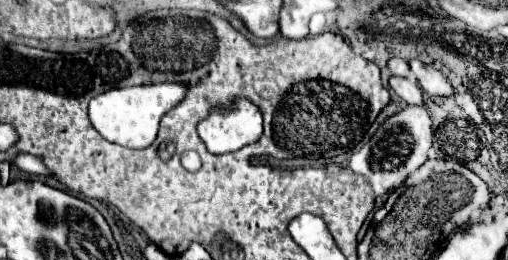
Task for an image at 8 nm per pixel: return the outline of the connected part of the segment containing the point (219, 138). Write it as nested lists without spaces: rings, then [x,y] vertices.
[[[236,97],[228,109],[212,107],[200,121],[198,135],[210,153],[238,151],[260,139],[262,113],[246,97]]]

